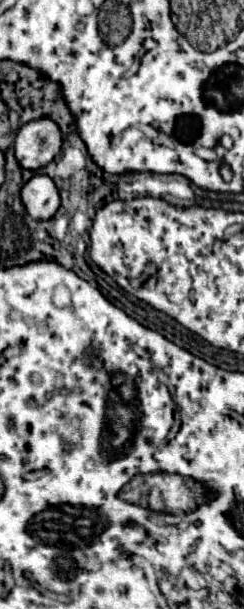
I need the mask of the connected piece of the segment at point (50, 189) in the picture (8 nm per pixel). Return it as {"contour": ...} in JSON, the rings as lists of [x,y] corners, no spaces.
{"contour":[[[37,174],[23,186],[21,200],[35,220],[49,220],[59,208],[59,190],[53,178]]]}

